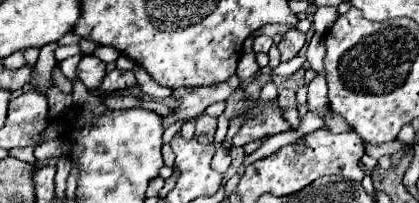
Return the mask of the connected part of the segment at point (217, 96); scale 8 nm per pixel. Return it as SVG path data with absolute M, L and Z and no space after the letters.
M231 76L229 80L221 82L221 84L213 84L213 86L205 86L205 88L189 88L185 90L185 100L171 110L169 116L163 116L161 124L163 128L169 128L171 124L179 122L179 120L189 120L193 116L199 116L205 112L205 108L213 102L221 102L227 100L231 96L231 92L241 84L241 80L237 76Z

